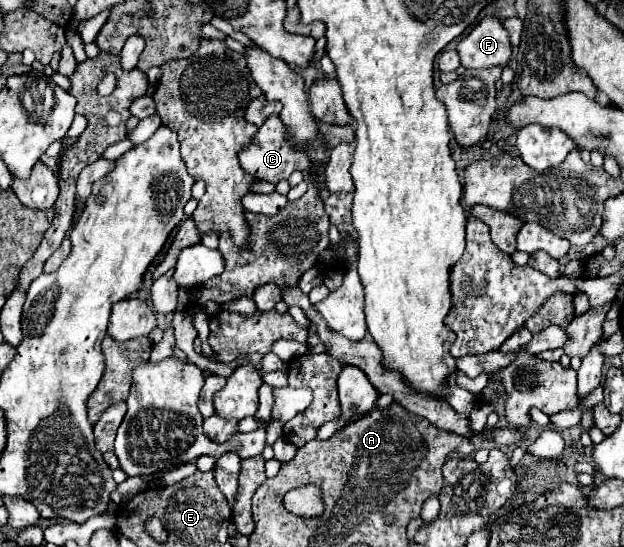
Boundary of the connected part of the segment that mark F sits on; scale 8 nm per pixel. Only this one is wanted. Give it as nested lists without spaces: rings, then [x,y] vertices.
[[[485,16],[461,42],[457,54],[465,68],[507,66],[511,58],[509,34],[495,16]]]

